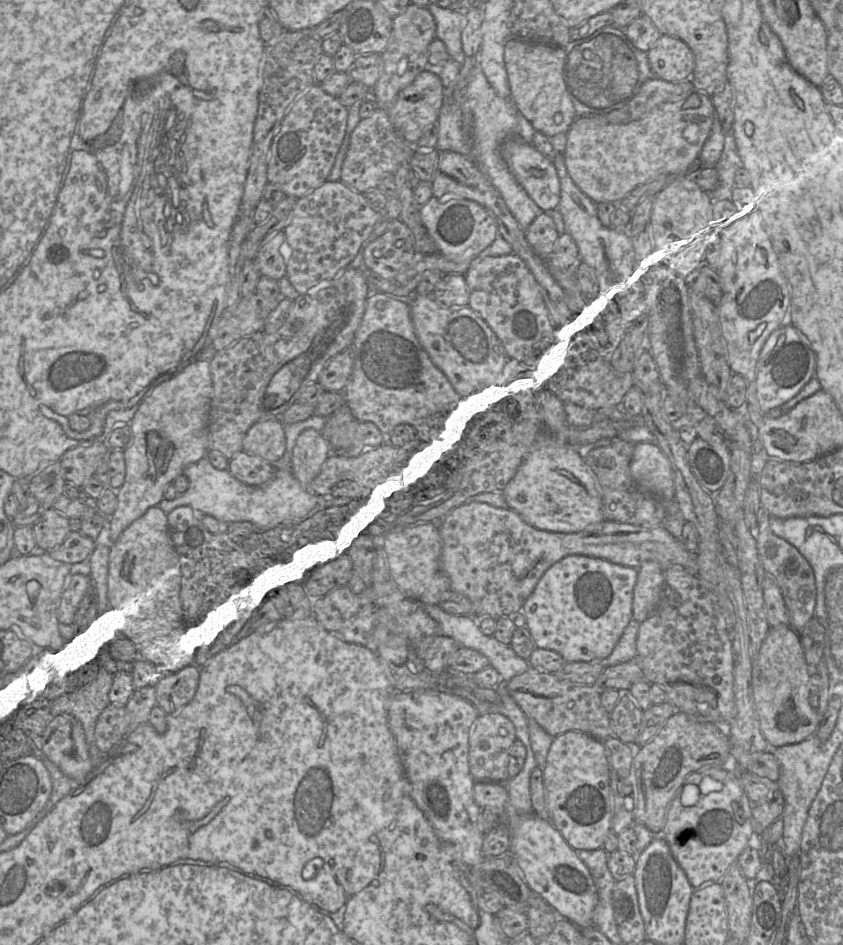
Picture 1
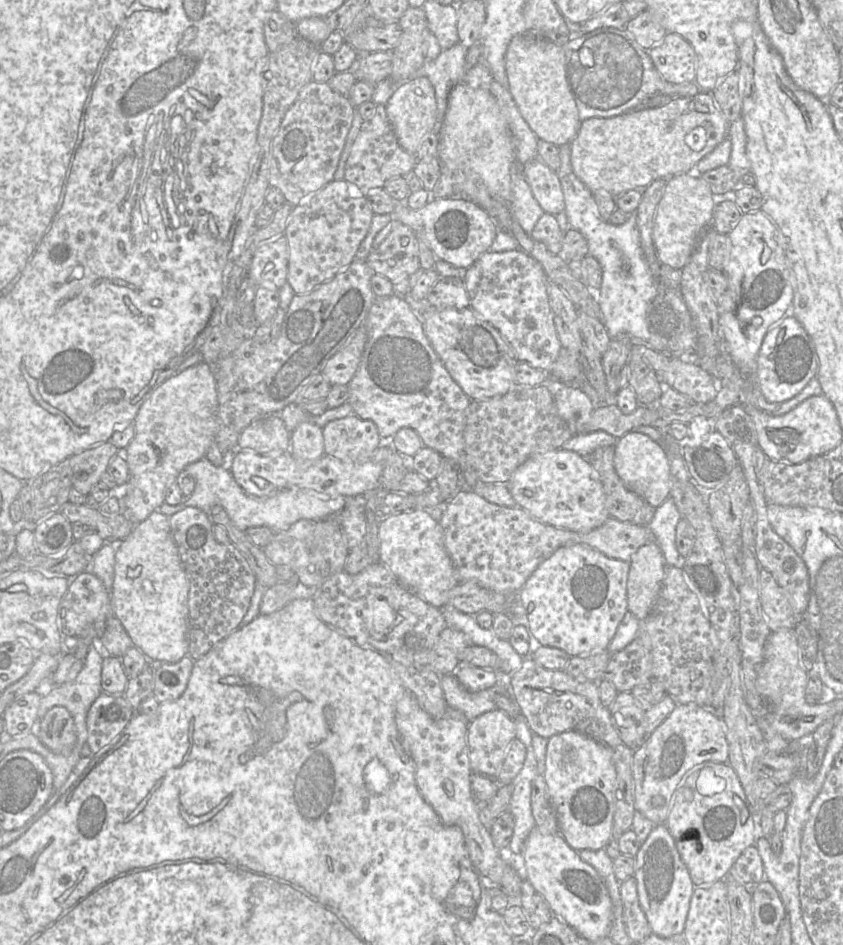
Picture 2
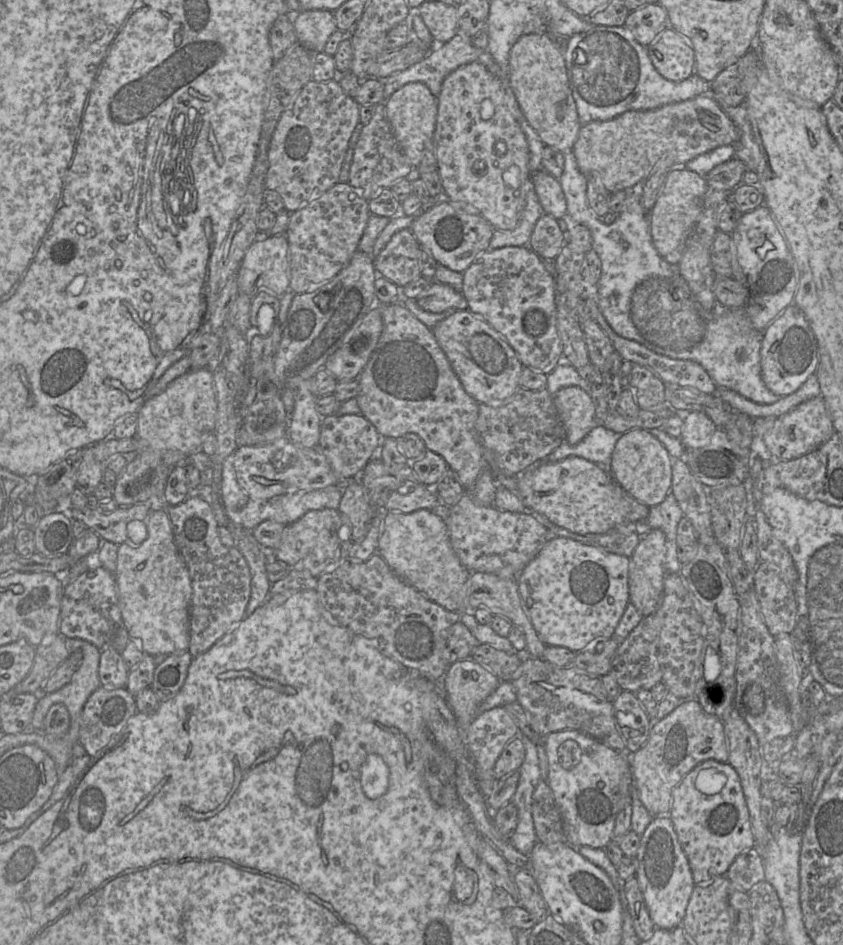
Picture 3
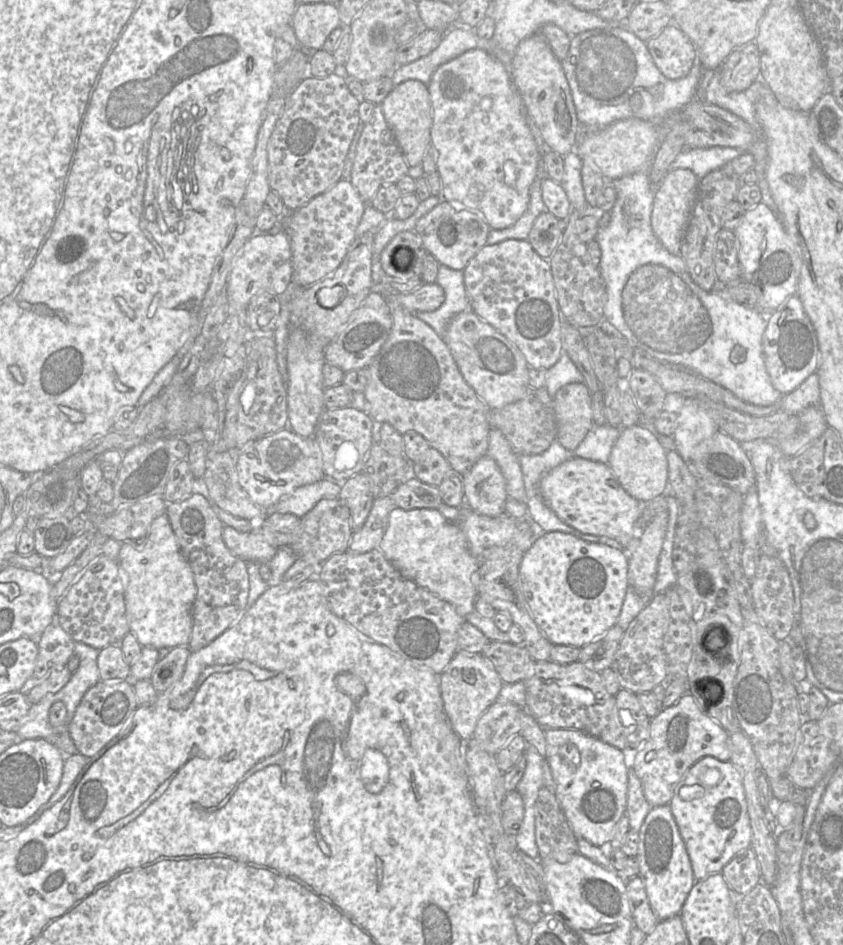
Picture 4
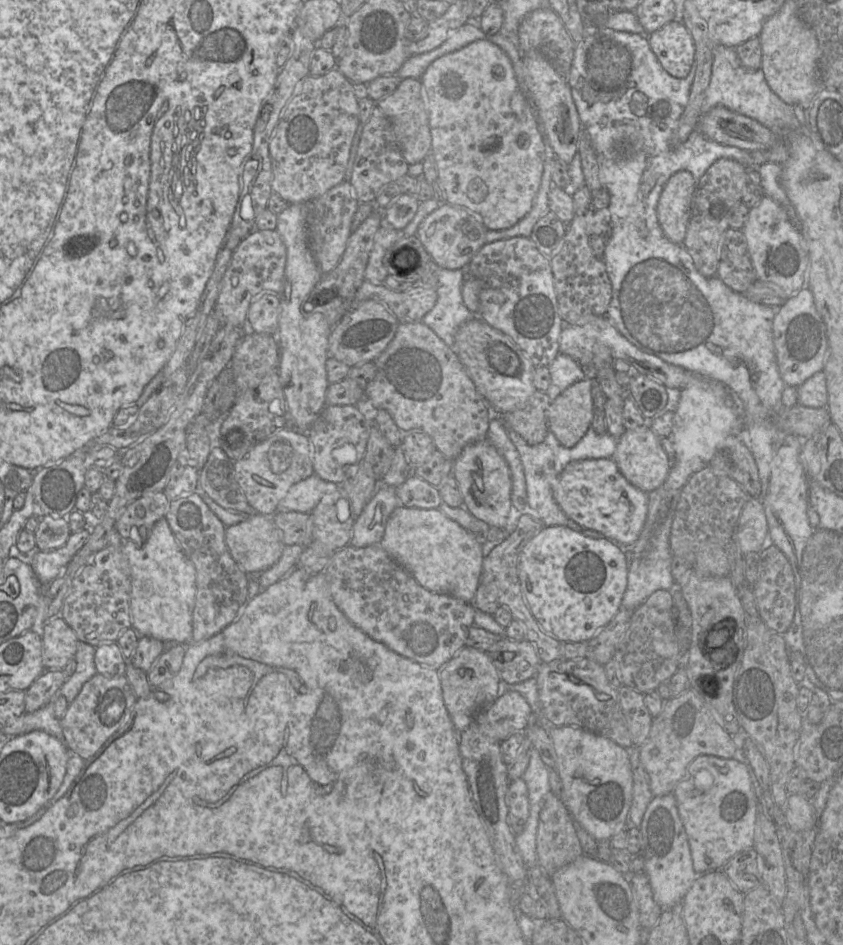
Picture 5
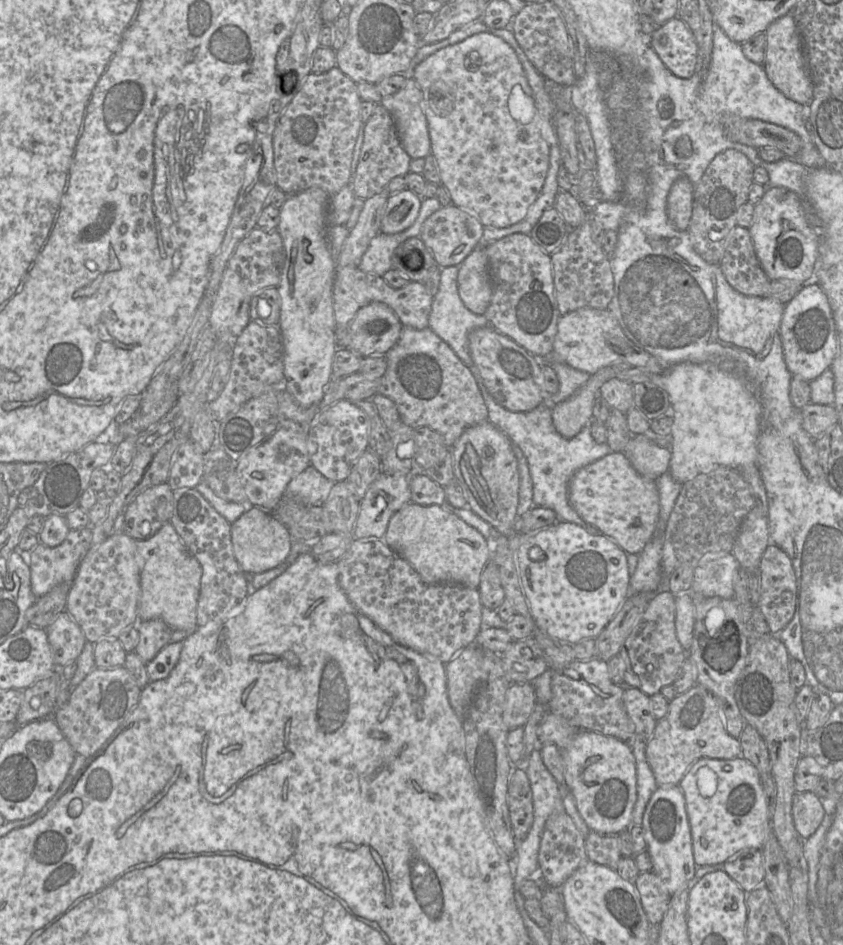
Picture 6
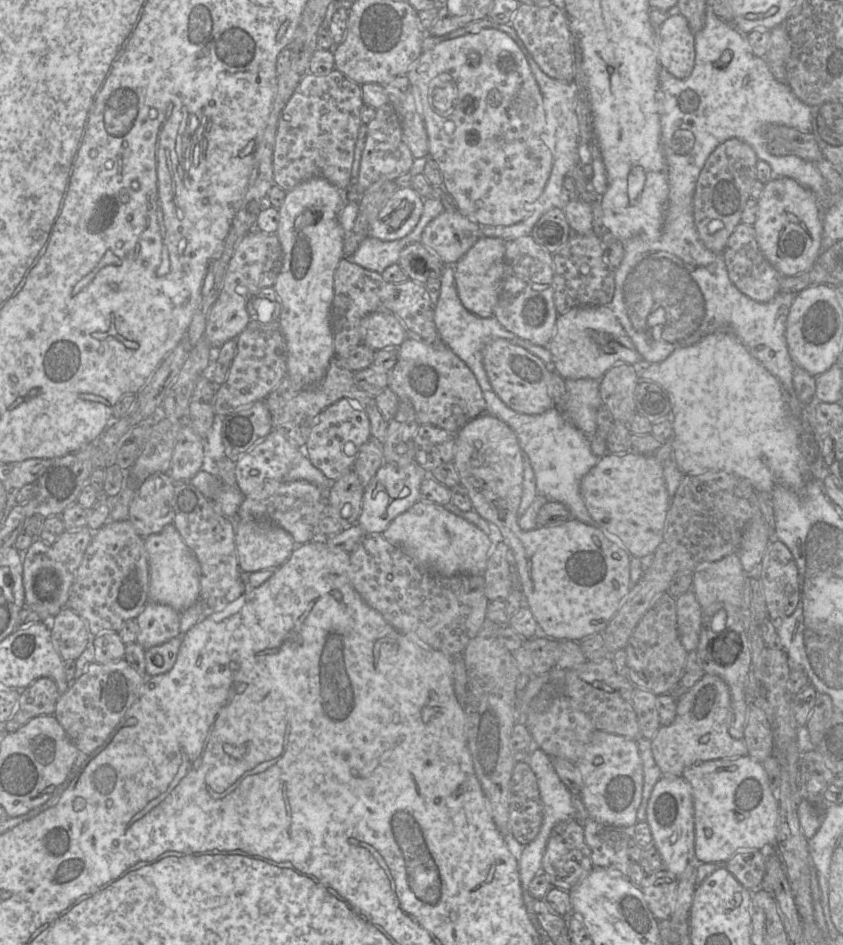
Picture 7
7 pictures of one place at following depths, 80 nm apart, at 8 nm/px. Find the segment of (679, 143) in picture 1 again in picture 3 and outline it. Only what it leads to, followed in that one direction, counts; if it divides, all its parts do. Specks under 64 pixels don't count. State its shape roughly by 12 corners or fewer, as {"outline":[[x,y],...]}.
{"outline":[[708,93],[584,124],[572,152],[613,193],[733,145]]}

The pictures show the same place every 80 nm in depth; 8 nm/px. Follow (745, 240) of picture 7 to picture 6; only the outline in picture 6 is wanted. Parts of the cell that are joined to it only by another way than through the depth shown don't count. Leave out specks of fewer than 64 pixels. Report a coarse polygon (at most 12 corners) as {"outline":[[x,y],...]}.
{"outline":[[747,228],[732,229],[720,268],[739,293],[766,295],[771,280]]}

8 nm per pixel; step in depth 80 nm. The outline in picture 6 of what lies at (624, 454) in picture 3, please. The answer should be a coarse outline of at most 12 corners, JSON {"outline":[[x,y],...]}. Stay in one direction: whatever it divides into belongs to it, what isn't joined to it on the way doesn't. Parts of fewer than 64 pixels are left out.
{"outline":[[632,435],[623,453],[644,478],[669,471],[671,451]]}

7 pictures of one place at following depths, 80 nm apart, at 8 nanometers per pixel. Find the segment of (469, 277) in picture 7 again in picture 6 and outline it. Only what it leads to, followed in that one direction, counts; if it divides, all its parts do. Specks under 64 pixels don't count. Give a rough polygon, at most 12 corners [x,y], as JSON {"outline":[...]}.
{"outline":[[487,245],[458,268],[465,307],[485,313],[492,297]]}

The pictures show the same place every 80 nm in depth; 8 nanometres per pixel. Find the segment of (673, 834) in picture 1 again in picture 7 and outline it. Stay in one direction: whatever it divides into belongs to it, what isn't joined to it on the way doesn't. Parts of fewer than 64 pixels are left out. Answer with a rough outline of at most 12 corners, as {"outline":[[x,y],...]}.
{"outline":[[748,755],[684,769],[698,863],[776,853],[779,805]]}

